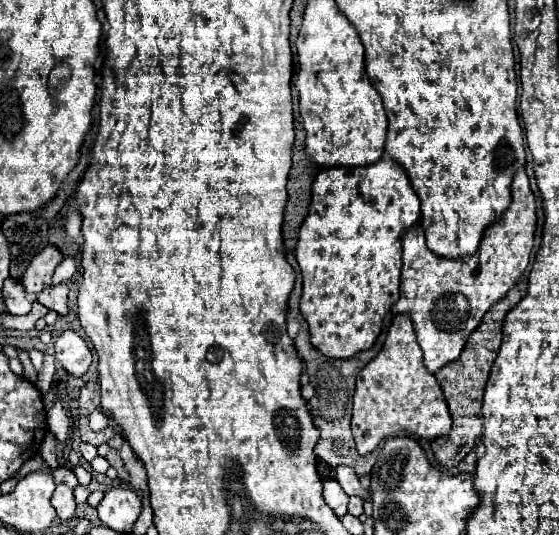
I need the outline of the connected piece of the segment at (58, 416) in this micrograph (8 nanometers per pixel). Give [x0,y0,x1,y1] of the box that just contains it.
[48,401,70,443]

